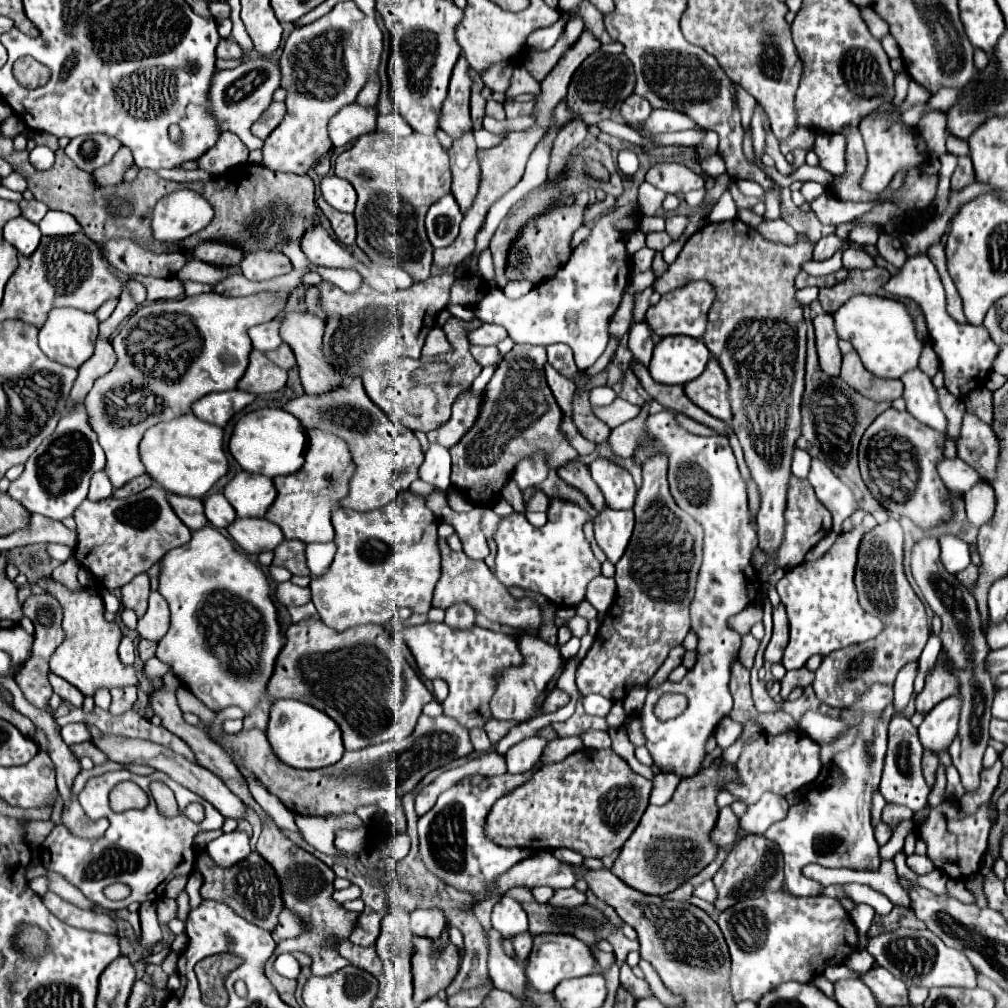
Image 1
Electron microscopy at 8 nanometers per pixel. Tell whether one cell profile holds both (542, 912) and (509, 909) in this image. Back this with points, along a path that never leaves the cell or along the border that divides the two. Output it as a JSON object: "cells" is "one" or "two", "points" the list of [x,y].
{"cells":"two","points":[[507,894],[518,901],[524,908],[524,911],[526,911],[529,923],[528,930]]}

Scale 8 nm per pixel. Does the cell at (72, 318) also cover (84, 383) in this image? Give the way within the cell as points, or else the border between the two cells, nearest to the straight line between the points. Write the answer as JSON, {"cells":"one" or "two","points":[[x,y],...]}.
{"cells":"two","points":[[77,368],[80,368],[86,361],[88,361],[88,359],[90,359],[90,357],[92,357],[95,351],[96,341],[98,338]]}

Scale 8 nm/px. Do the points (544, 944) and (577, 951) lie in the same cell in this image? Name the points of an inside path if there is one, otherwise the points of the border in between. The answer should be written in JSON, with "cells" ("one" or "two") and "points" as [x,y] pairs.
{"cells":"one","points":[[560,954]]}

